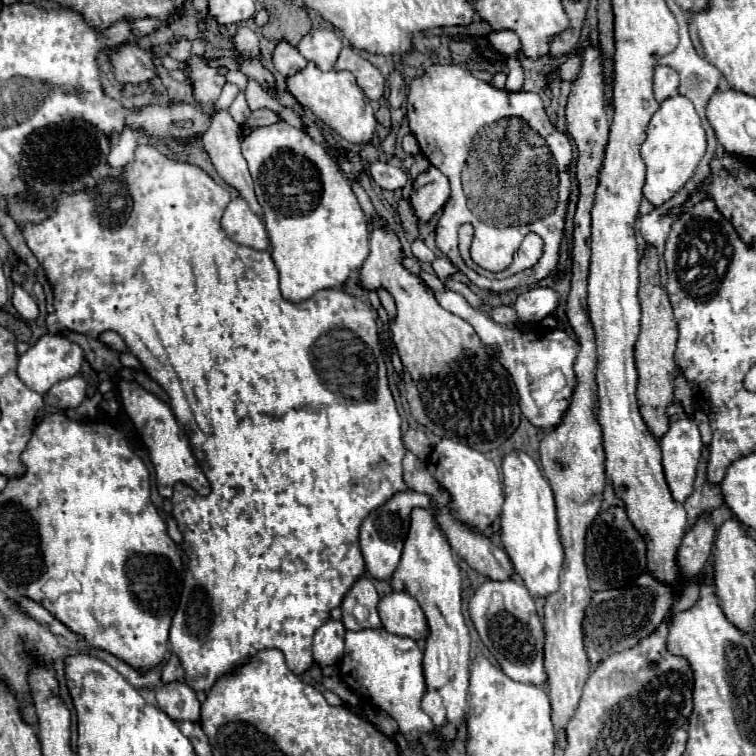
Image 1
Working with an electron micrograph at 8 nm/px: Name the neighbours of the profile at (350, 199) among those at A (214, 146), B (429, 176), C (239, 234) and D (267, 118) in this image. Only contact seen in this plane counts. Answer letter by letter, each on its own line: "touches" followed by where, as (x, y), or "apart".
A: touches (251, 177)
B: apart
C: touches (267, 232)
D: touches (260, 126)

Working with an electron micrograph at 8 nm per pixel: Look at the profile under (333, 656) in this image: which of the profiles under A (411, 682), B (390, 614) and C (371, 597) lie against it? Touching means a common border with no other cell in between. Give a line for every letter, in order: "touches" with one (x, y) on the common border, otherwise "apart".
A: touches (344, 649)
B: apart
C: touches (343, 625)

